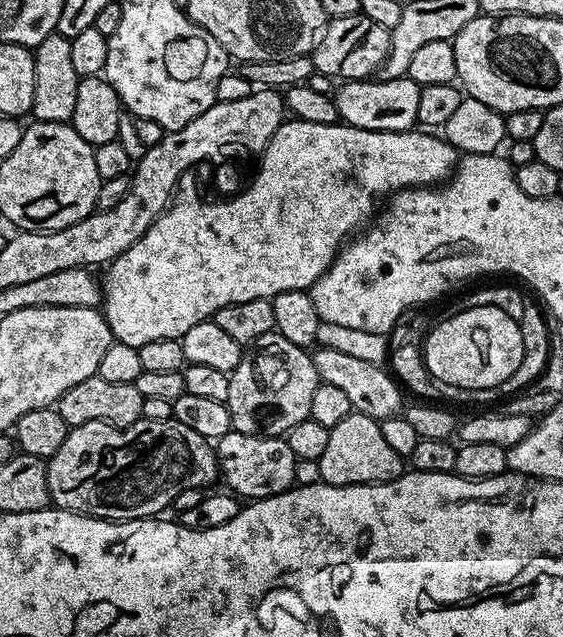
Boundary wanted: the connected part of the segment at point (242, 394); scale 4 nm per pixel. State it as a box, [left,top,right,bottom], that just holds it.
[227,333,318,435]

